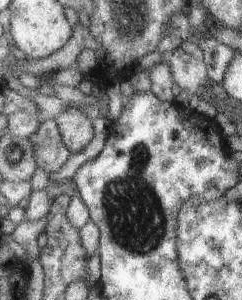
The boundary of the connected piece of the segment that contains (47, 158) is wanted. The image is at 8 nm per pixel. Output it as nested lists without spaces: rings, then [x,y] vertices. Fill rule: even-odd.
[[[50,115],[28,140],[34,145],[36,166],[47,174],[57,172],[71,155],[62,144],[56,123]]]

